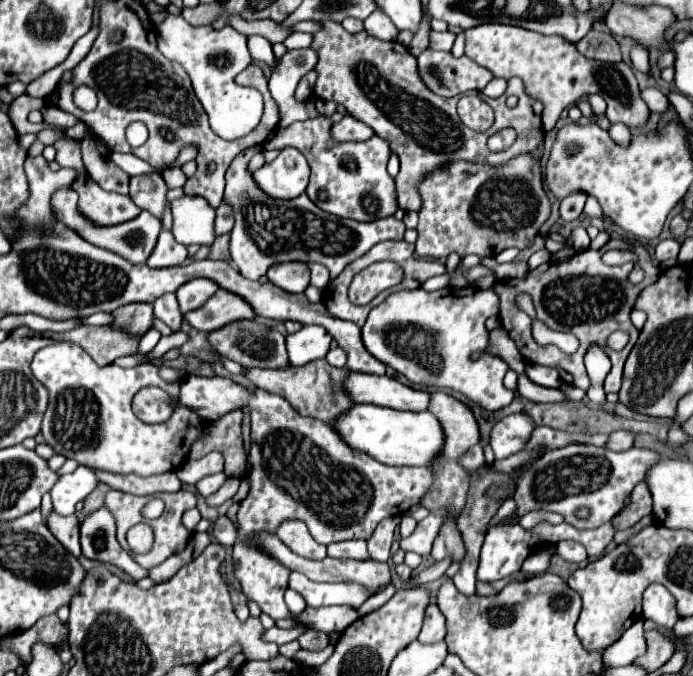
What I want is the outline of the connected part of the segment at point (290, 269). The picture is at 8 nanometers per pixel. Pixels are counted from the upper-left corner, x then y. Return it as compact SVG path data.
M285 262L279 266L271 266L271 270L267 272L267 278L287 290L287 292L305 292L305 288L309 286L309 266L305 262Z

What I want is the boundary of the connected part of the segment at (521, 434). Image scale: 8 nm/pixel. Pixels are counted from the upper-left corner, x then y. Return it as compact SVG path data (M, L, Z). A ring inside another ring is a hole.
M511 414L501 418L489 434L489 444L495 452L495 458L507 458L515 452L521 452L535 428L535 422L527 414Z

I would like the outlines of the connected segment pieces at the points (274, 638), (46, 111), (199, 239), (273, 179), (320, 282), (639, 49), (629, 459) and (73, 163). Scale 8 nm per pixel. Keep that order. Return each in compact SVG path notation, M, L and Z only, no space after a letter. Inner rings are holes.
M297 624L297 626L291 628L291 630L281 630L281 628L273 626L271 630L265 630L261 638L263 638L265 642L275 642L277 646L281 646L281 644L287 644L287 642L291 642L291 640L297 640L299 634L303 634L305 630L307 630L307 628L301 626L301 624Z
M45 104L43 106L43 120L45 120L45 124L59 124L59 126L65 126L65 128L71 128L71 126L75 126L77 124L77 118L73 116L73 114L67 114L67 112L63 112L61 108L57 108L55 104Z
M183 196L171 202L173 210L173 236L179 244L213 244L215 210L203 198Z
M283 148L273 162L255 170L255 180L273 198L297 198L307 188L309 166L299 150Z
M309 264L311 266L311 284L325 290L329 284L329 270L319 264Z
M635 41L635 45L630 52L631 62L635 69L647 74L651 73L650 63L647 60L649 55L648 49L638 41Z
M571 444L557 450L547 450L539 460L535 460L529 468L521 470L517 488L513 492L513 500L517 502L517 510L513 516L501 520L499 524L519 524L521 516L531 510L557 512L565 518L567 524L577 530L597 528L609 522L623 508L631 490L645 480L645 474L651 464L659 460L659 454L653 450L629 448L625 452L611 452L599 446L581 446ZM587 506L591 516L587 520L579 520L575 510Z
M74 139L59 140L59 146L55 146L57 148L57 162L61 164L62 168L75 169L80 173L79 176L87 176L79 142Z

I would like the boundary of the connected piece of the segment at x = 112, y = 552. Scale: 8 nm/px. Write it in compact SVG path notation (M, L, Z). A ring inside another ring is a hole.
M99 508L81 522L81 548L87 558L115 564L133 580L141 580L149 574L119 546L115 538L115 520L105 508Z

